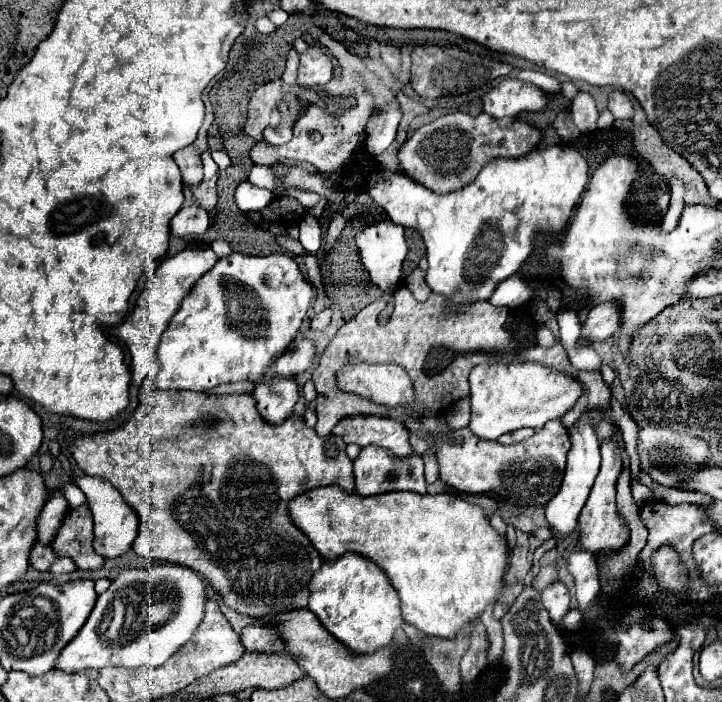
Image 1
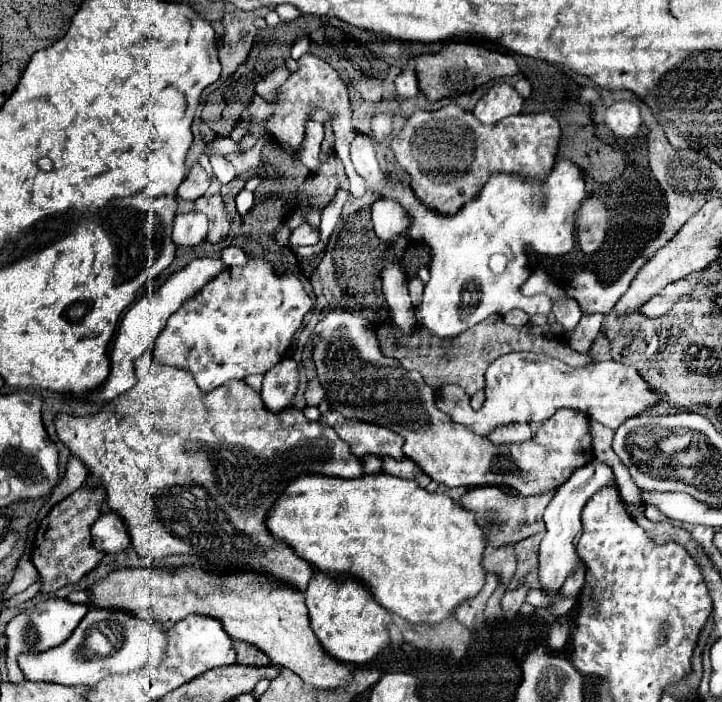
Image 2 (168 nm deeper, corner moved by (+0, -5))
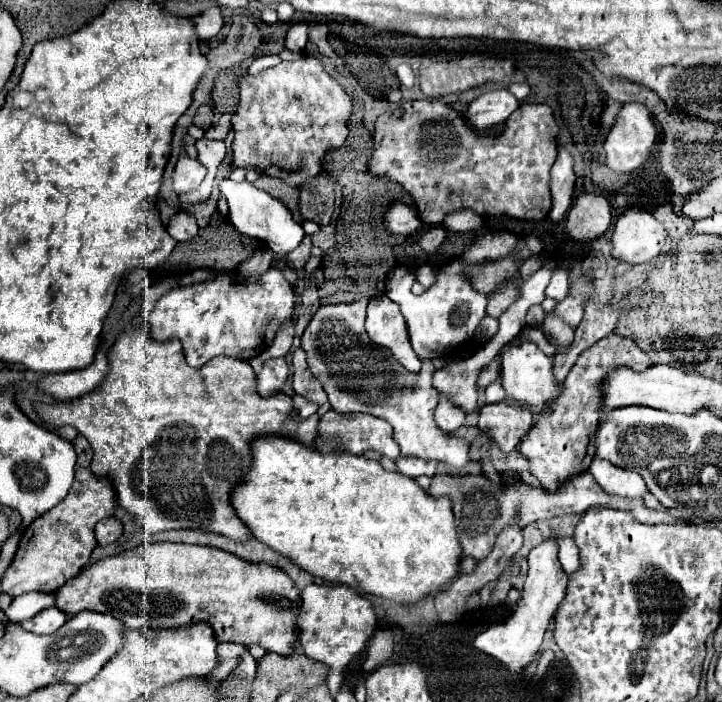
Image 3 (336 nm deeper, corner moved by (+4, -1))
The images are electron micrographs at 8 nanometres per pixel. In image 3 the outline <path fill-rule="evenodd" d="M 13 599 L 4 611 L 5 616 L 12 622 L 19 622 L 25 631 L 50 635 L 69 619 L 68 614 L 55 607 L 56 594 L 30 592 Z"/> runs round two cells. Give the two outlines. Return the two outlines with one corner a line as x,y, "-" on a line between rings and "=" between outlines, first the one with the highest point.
30,592
13,599
12,604
4,611
5,616
12,622
22,622
47,607
55,607
56,594
=
47,607
47,609
36,613
31,619
19,622
19,625
25,631
39,635
50,635
64,625
68,619
68,614
64,614
62,610
58,610
56,607

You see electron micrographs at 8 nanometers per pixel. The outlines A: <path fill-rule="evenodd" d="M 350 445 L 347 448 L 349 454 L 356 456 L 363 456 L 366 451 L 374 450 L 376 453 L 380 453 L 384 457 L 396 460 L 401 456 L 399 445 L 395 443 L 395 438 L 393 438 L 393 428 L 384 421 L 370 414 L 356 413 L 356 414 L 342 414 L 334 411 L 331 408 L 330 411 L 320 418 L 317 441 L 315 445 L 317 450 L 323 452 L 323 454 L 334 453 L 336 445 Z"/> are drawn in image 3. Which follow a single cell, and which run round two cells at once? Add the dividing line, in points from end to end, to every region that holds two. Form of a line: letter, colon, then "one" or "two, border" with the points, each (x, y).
A: one

